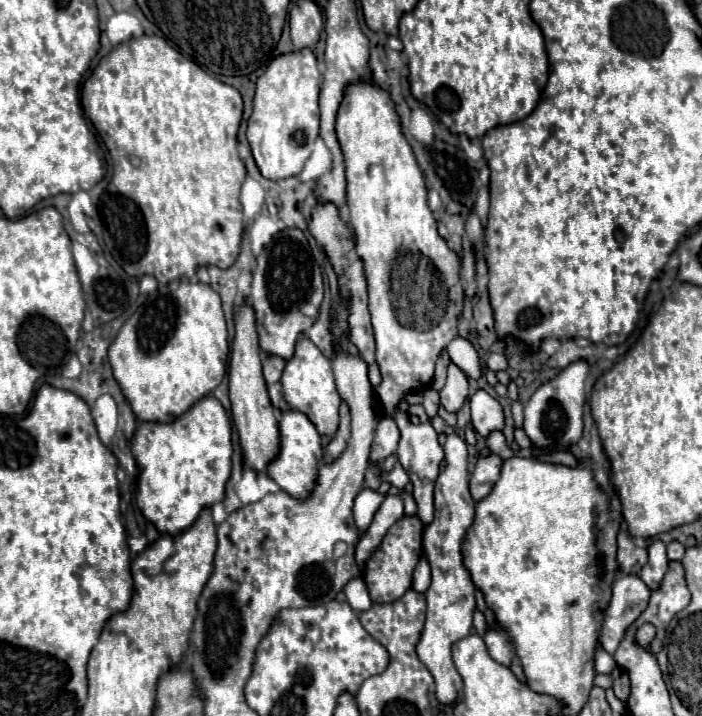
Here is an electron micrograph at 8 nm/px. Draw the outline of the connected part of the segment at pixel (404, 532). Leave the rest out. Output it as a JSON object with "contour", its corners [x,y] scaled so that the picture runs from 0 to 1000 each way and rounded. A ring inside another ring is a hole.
{"contour":[[[574,721],[551,740],[543,763],[520,788],[520,816],[526,821],[531,841],[560,841],[585,821],[588,796],[600,777],[600,746],[603,746],[603,732],[594,721]]]}

